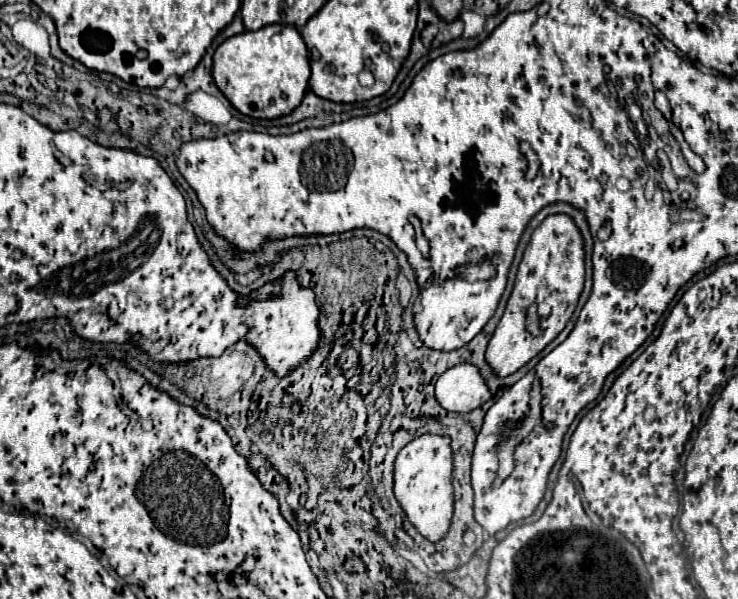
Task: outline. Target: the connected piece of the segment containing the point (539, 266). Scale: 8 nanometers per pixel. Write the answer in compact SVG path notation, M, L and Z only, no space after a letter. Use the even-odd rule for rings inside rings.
M555 213L545 217L533 231L533 237L523 253L513 293L487 347L487 363L495 369L495 373L501 377L515 373L563 331L577 307L583 283L585 251L581 231L569 215Z

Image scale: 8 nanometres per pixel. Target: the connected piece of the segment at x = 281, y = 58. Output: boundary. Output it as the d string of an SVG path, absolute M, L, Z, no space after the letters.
M287 23L243 31L223 41L213 55L213 79L229 103L247 117L275 119L291 113L307 93L309 55L297 27Z

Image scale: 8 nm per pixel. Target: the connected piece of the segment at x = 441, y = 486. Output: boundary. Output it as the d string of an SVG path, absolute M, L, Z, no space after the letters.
M421 435L413 439L407 447L403 447L395 459L395 497L403 505L409 521L429 541L439 541L447 531L447 525L451 523L453 453L449 443L449 437Z

